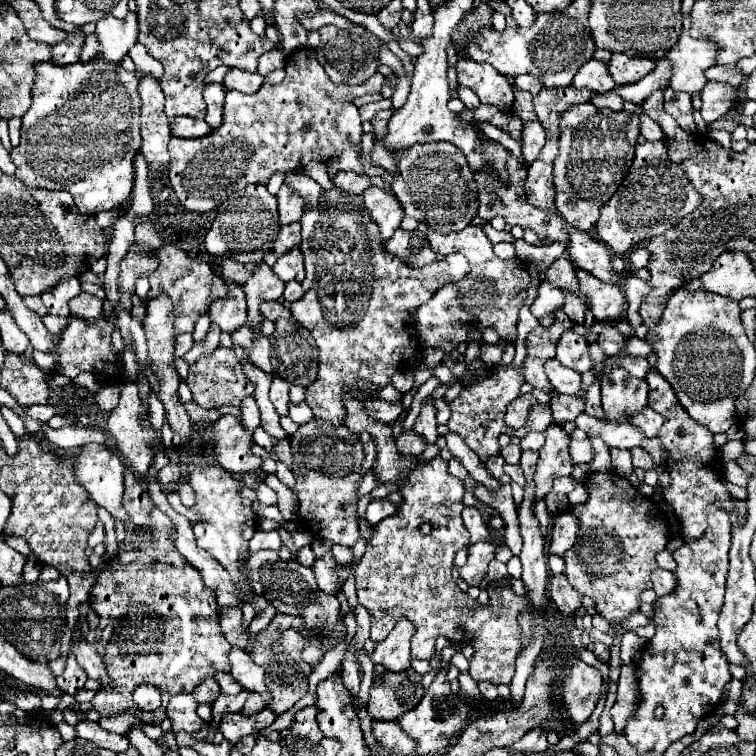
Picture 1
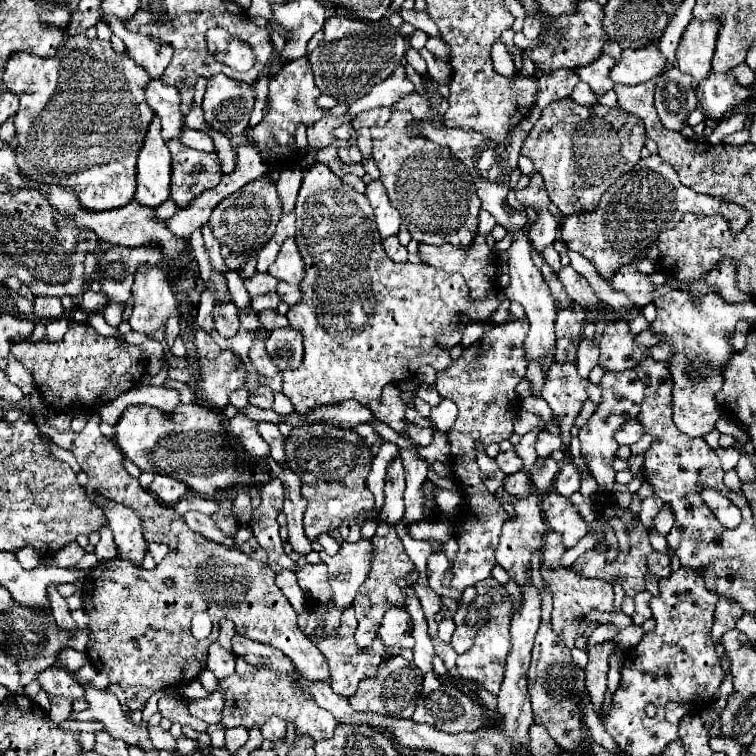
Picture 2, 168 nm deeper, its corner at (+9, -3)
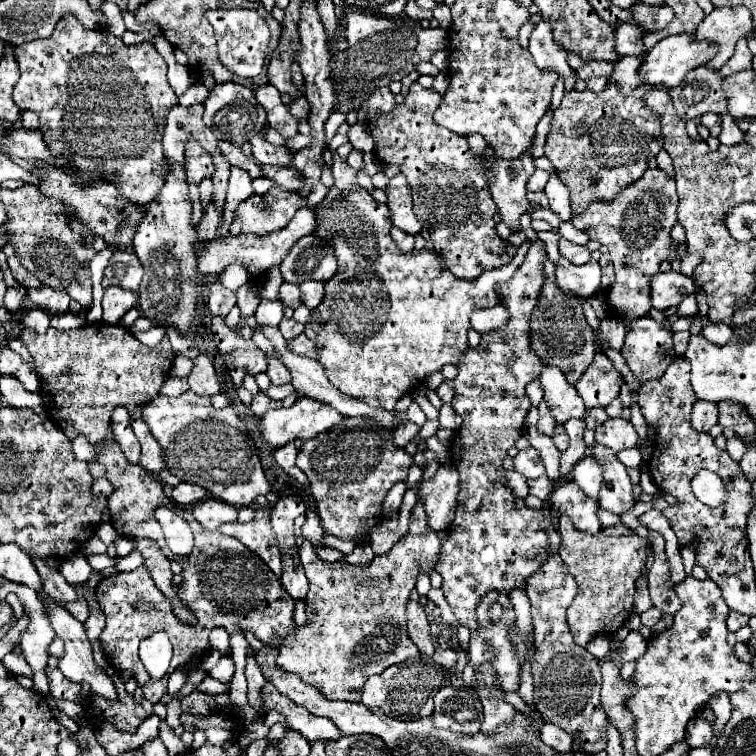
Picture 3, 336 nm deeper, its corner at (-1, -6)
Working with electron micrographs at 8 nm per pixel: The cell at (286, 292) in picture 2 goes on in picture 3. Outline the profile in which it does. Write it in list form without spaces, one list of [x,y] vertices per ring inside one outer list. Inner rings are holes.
[[[304,281],[300,285],[302,295],[304,295],[304,305],[308,309],[316,309],[320,305],[320,301],[324,299],[324,283],[318,281]]]

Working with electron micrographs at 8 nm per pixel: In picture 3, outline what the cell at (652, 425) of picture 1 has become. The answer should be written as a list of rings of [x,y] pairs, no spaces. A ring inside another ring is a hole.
[[[606,419],[606,423],[602,423],[602,427],[598,427],[596,431],[596,443],[602,443],[616,453],[636,447],[636,441],[638,435],[632,423],[626,419]]]

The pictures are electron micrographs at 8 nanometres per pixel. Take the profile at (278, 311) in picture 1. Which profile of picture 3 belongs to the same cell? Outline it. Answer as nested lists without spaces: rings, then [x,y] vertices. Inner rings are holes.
[[[282,319],[280,325],[278,325],[278,329],[282,331],[284,339],[294,339],[294,337],[298,337],[304,331],[304,325],[296,323],[294,319]]]

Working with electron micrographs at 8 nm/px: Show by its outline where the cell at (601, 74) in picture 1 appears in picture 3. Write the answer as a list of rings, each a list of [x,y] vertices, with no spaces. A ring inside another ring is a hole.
[[[620,57],[614,63],[614,71],[610,79],[618,83],[618,89],[628,95],[632,93],[638,85],[642,85],[642,77],[638,75],[638,67],[642,65],[642,57]]]

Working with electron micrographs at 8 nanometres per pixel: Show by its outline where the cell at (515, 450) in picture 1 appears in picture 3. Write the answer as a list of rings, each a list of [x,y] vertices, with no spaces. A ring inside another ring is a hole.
[[[534,447],[518,451],[518,455],[514,457],[514,467],[518,473],[522,473],[528,479],[536,479],[536,477],[546,473],[544,463],[542,463],[542,459]]]

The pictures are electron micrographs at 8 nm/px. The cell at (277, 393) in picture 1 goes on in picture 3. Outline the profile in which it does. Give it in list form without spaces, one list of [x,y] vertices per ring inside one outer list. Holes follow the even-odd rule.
[[[256,393],[254,399],[252,399],[252,405],[250,405],[250,409],[252,409],[258,417],[262,417],[268,409],[274,409],[274,407],[282,407],[282,401],[274,401],[274,399],[266,397],[264,393]]]

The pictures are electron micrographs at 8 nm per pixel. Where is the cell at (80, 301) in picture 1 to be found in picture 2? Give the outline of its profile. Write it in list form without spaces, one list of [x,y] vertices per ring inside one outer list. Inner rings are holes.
[[[86,290],[82,296],[82,302],[80,302],[80,308],[84,312],[102,312],[106,308],[106,304],[108,304],[108,298],[102,292]]]

